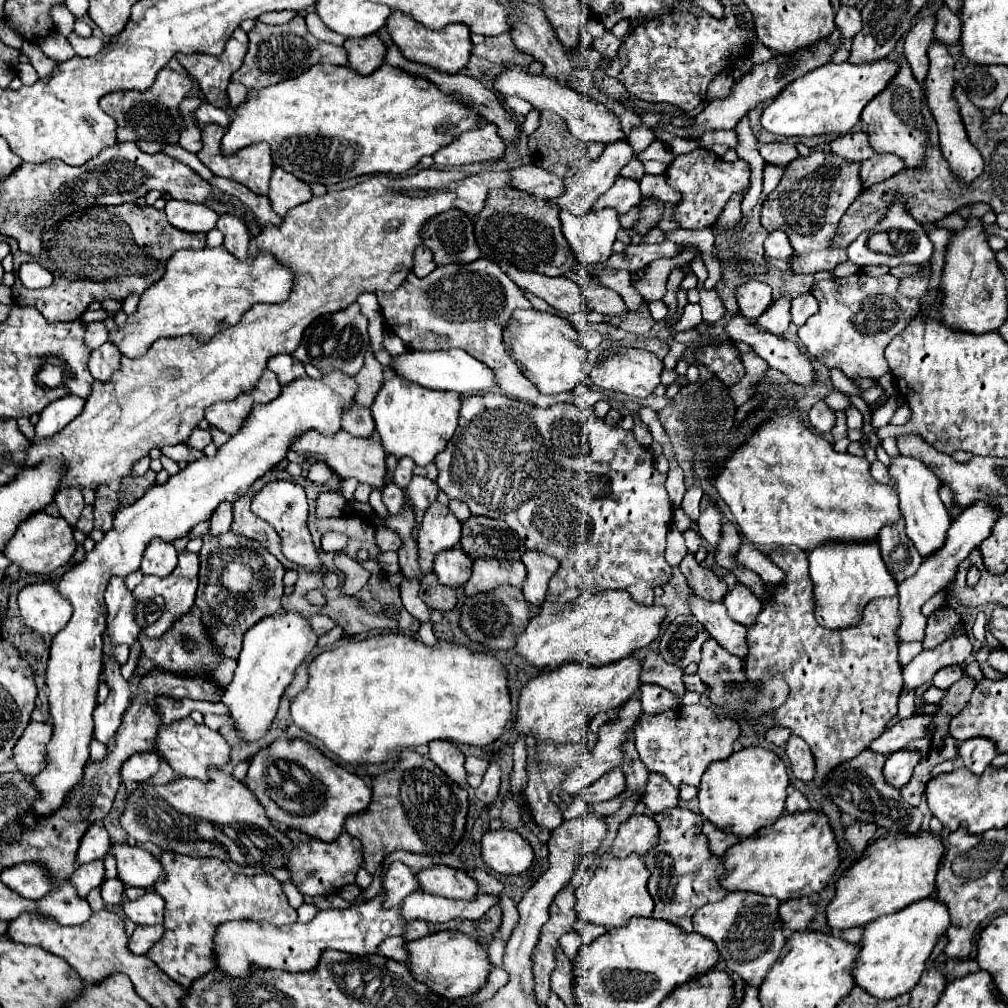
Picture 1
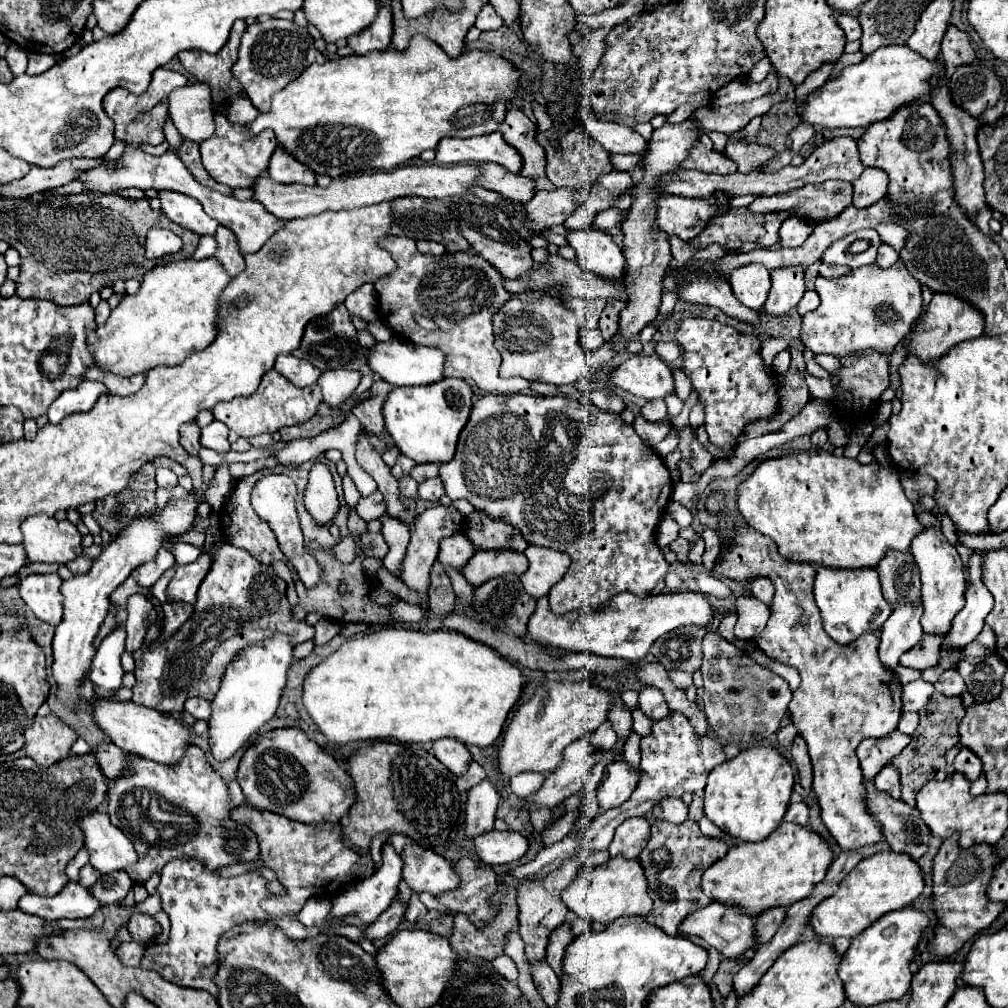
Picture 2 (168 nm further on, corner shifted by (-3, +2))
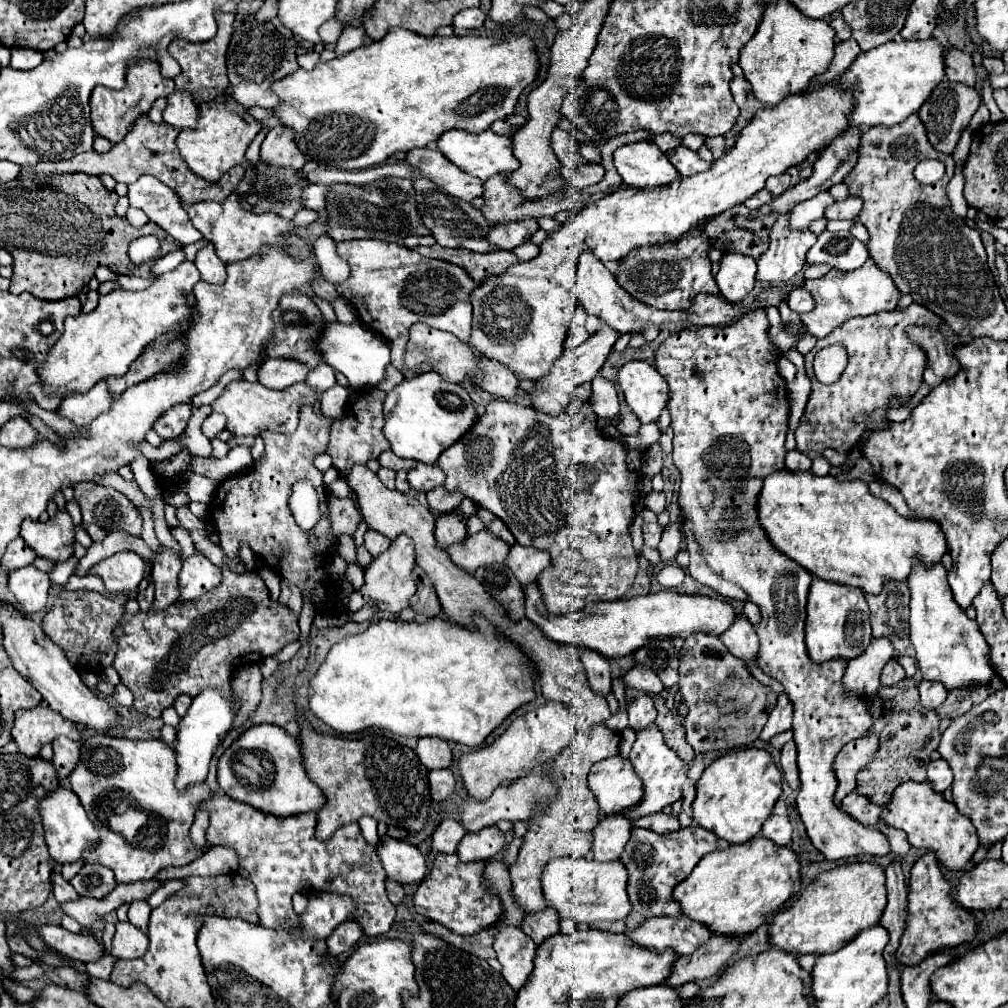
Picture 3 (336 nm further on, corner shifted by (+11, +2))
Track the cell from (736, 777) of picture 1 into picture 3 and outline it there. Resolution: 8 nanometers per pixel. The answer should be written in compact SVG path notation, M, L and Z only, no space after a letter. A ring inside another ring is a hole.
M748 748L716 758L702 774L692 804L694 820L728 844L744 844L754 838L782 794L782 774L766 750Z

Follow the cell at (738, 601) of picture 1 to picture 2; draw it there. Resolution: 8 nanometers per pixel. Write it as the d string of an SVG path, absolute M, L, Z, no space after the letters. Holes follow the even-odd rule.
M738 596L736 614L738 622L734 626L734 636L740 640L754 640L754 636L758 636L764 630L770 618L768 606L754 596Z

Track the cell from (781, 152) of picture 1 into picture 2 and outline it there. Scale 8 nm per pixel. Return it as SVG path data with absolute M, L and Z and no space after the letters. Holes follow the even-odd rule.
M736 134L728 136L728 146L724 154L738 164L740 172L752 172L758 170L758 166L768 164L778 152L772 150L770 146L760 146L760 144L746 144L744 140L736 140Z

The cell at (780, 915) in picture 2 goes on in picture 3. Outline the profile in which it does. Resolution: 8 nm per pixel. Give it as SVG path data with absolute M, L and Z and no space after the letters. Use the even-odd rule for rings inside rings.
M710 936L706 944L694 950L688 956L680 956L672 964L672 972L666 978L666 986L680 988L686 982L694 982L700 978L710 978L722 968L728 958L740 948L740 938L728 936Z

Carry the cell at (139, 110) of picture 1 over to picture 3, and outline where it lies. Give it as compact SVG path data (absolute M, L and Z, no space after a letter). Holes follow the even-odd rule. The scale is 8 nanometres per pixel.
M136 60L126 70L126 86L122 90L110 90L106 86L96 86L90 96L92 108L92 126L94 132L110 142L118 142L126 136L126 132L134 126L134 120L140 114L146 114L156 98L164 98L174 92L174 80L164 78L160 74L160 66L154 60Z

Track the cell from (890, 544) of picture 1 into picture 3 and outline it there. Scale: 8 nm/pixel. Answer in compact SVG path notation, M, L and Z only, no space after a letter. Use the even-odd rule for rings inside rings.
M890 582L878 596L866 596L870 606L872 636L884 636L892 642L896 654L906 654L910 646L910 590L906 582Z

